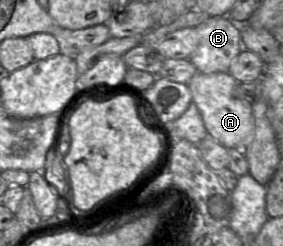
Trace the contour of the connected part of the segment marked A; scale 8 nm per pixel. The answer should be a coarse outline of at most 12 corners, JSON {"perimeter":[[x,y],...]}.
{"perimeter":[[197,72],[187,84],[208,135],[245,148],[252,104],[229,72]]}

